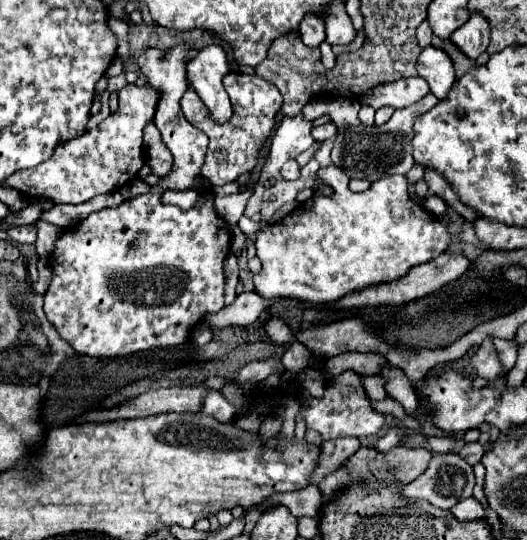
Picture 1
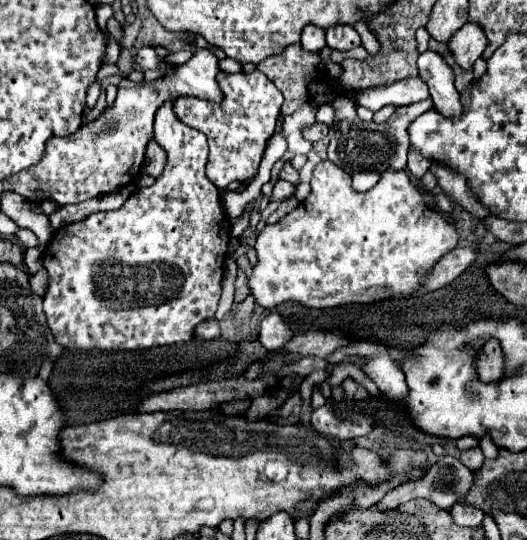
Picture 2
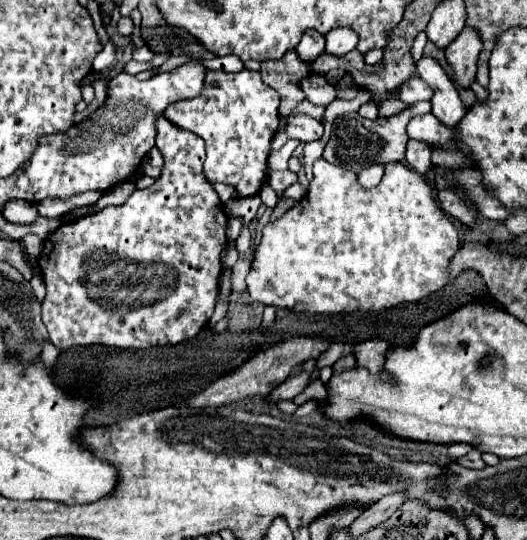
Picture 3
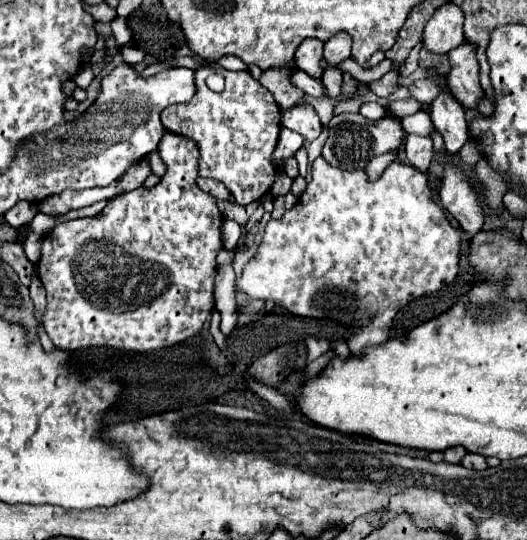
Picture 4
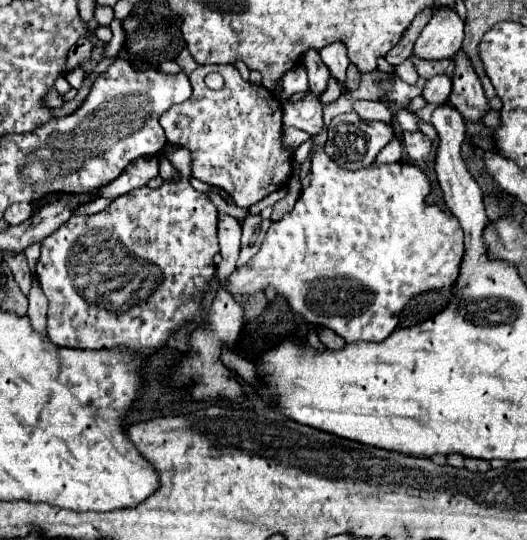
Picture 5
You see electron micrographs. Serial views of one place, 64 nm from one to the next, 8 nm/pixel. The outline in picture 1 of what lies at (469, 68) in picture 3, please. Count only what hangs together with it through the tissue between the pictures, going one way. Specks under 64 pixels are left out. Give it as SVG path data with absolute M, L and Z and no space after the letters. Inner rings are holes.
M470 14L468 22L462 24L452 36L450 40L468 56L468 58L478 58L488 42L490 42L490 28L488 28L488 20L484 20L484 16L476 16Z

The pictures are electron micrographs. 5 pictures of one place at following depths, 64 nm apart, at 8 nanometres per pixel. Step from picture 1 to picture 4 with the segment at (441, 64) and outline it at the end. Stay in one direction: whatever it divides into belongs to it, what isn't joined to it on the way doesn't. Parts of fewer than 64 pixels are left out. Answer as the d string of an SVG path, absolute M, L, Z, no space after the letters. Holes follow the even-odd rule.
M426 68L426 78L436 80L440 84L440 96L432 102L430 118L436 126L436 130L444 138L446 152L456 154L468 140L464 106L450 94L446 78L442 74L438 74L434 68Z

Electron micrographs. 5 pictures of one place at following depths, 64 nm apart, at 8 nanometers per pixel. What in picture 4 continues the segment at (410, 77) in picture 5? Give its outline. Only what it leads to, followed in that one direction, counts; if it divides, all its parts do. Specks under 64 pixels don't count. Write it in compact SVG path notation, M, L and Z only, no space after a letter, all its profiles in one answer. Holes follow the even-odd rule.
M422 40L412 48L410 56L406 58L406 64L402 66L402 76L408 76L412 74L416 68L418 68L418 58L420 58L420 48L422 48Z

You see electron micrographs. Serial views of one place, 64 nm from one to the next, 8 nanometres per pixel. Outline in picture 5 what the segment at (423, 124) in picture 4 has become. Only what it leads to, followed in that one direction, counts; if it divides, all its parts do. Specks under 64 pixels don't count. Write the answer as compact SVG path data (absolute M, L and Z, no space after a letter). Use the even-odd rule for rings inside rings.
M398 110L396 120L400 124L400 128L404 132L418 132L420 130L420 116L418 114L410 114L406 110Z

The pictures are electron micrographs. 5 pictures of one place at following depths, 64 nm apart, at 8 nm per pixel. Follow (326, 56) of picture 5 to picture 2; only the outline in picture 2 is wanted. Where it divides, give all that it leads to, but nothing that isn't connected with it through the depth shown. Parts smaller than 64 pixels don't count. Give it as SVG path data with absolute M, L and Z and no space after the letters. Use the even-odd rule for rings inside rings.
M336 24L326 30L326 44L332 50L350 50L360 44L360 36L350 24Z

